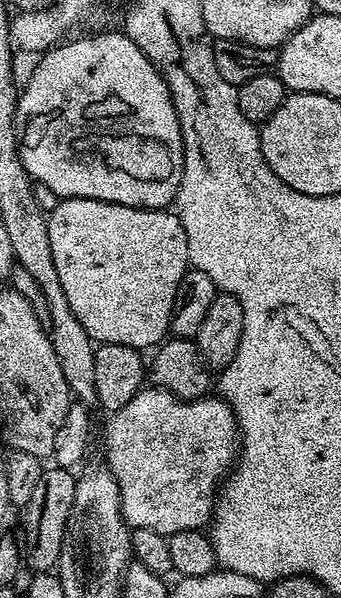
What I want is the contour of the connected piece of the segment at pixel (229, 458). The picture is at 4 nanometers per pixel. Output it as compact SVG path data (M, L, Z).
M145 385L141 387L139 393L130 397L122 409L118 409L111 416L112 419L104 427L104 455L106 466L112 470L114 481L118 481L120 490L120 508L124 514L124 519L128 522L129 528L150 529L154 533L162 536L170 536L179 531L198 531L207 528L212 521L212 512L216 510L216 497L218 488L223 484L226 476L231 472L240 450L240 429L236 425L236 414L232 408L219 397L205 397L203 399L179 399L169 391L155 385Z

